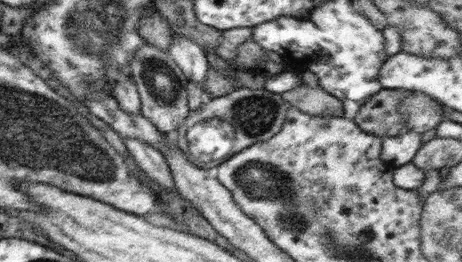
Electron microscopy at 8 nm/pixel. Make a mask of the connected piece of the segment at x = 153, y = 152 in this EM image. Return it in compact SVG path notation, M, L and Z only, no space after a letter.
M124 138L130 156L144 171L144 176L155 180L160 188L168 192L176 191L175 182L171 175L169 164L161 151L137 138Z

